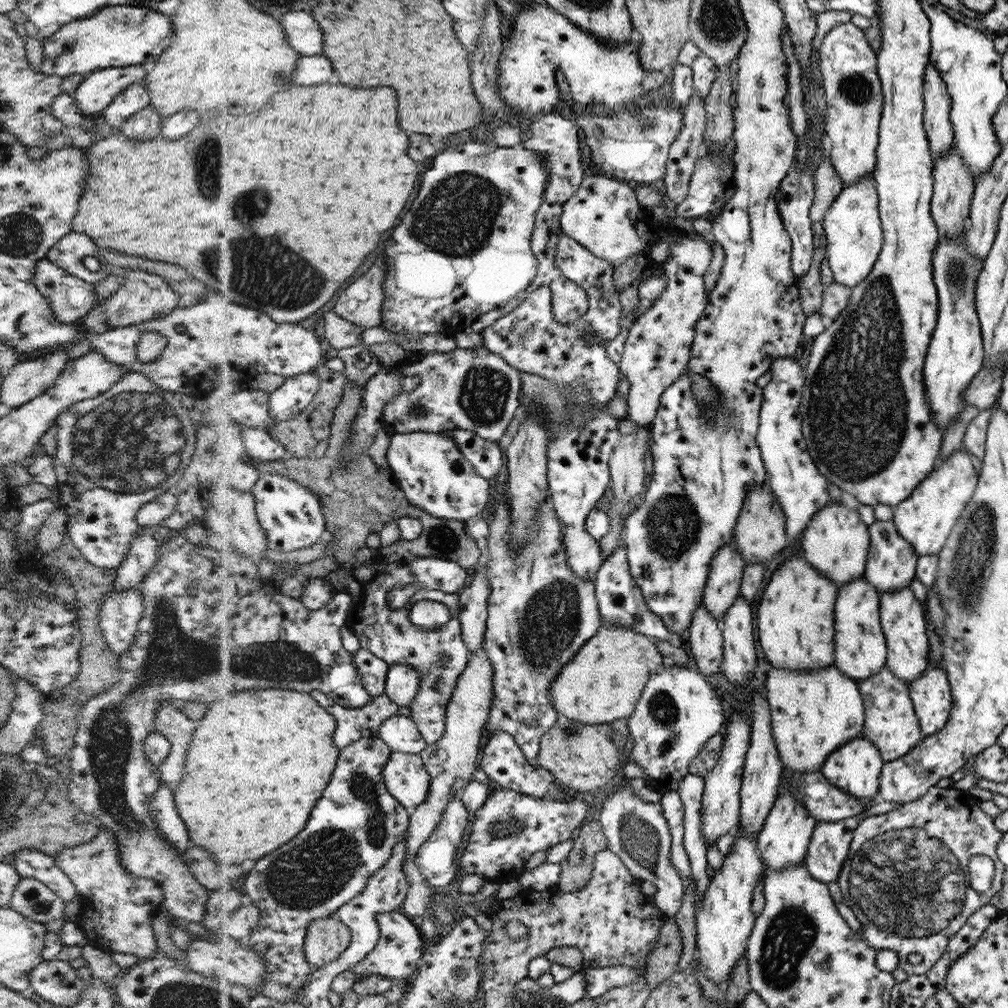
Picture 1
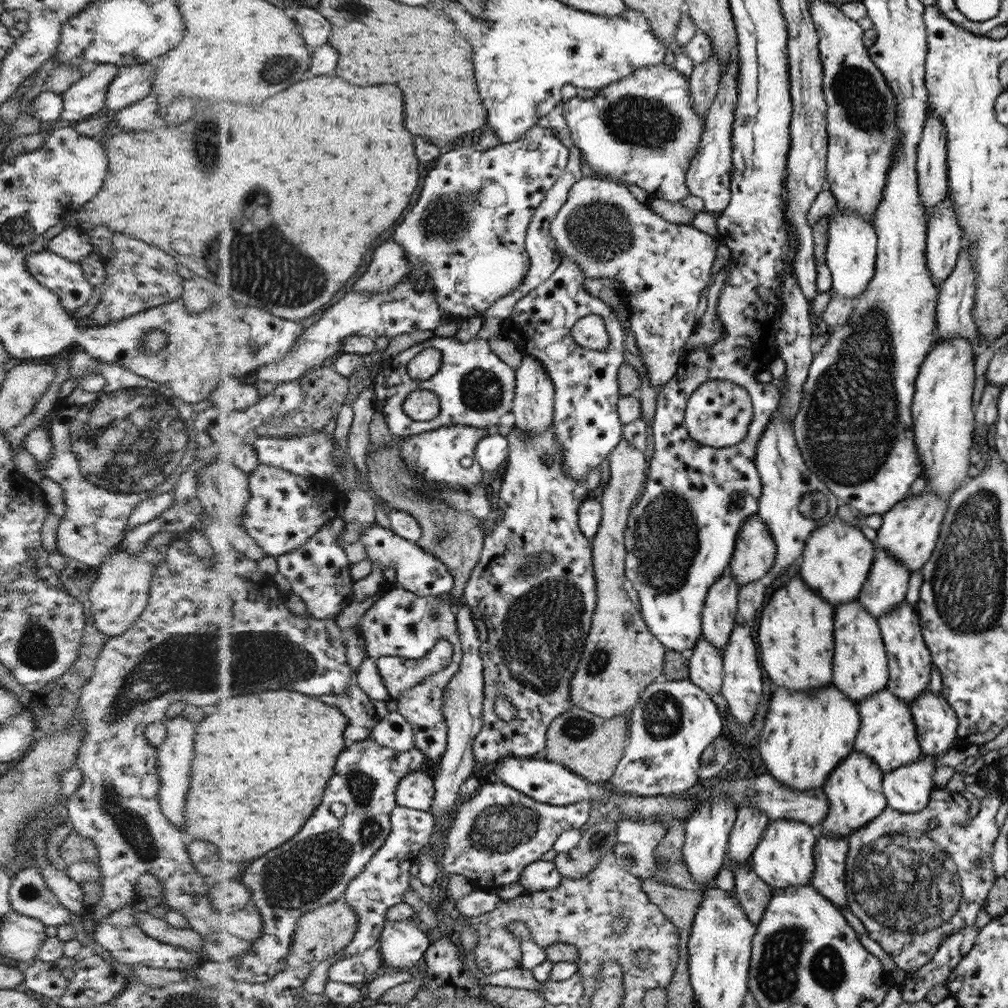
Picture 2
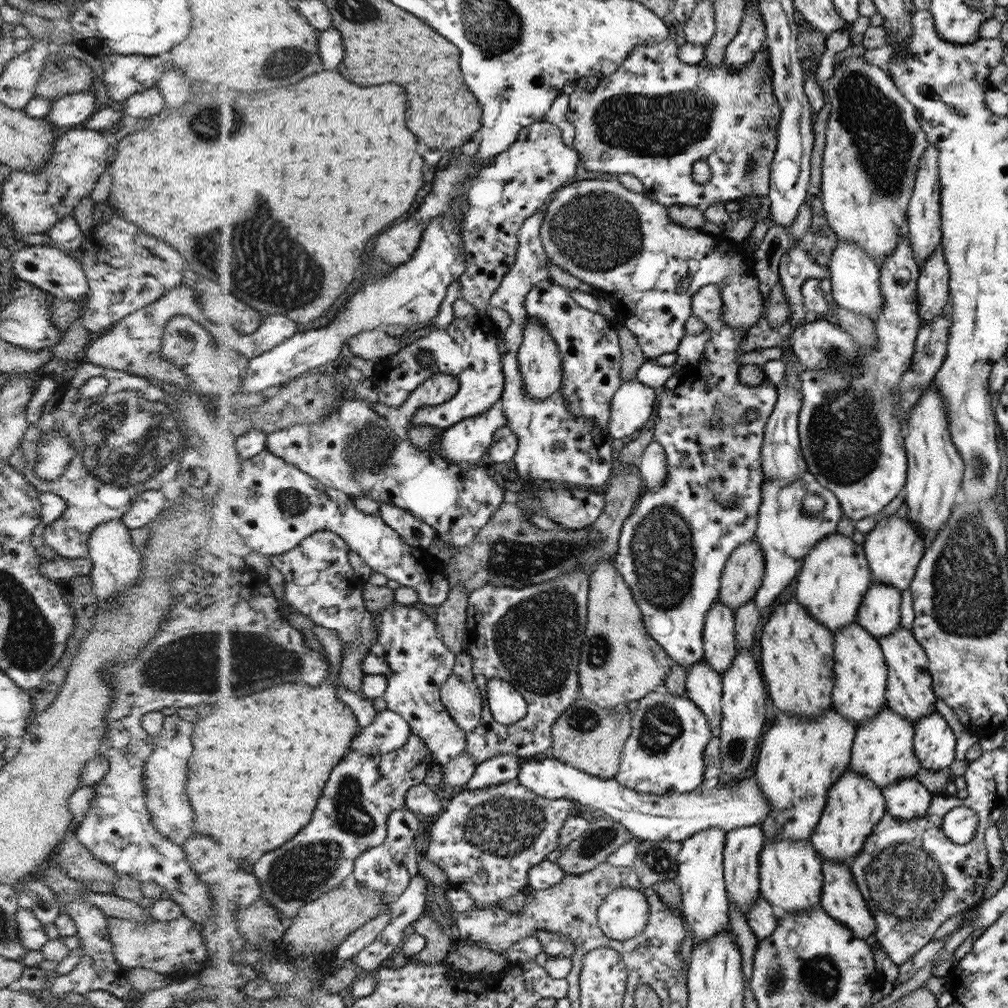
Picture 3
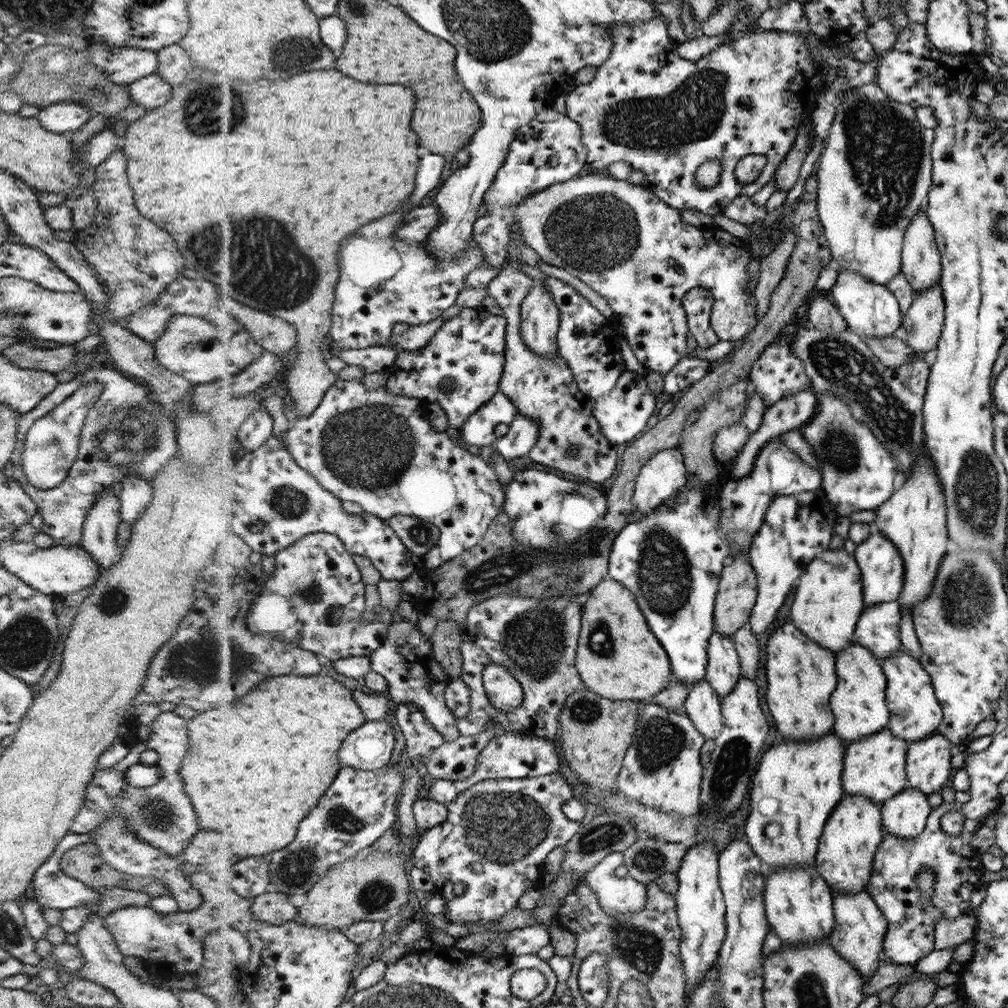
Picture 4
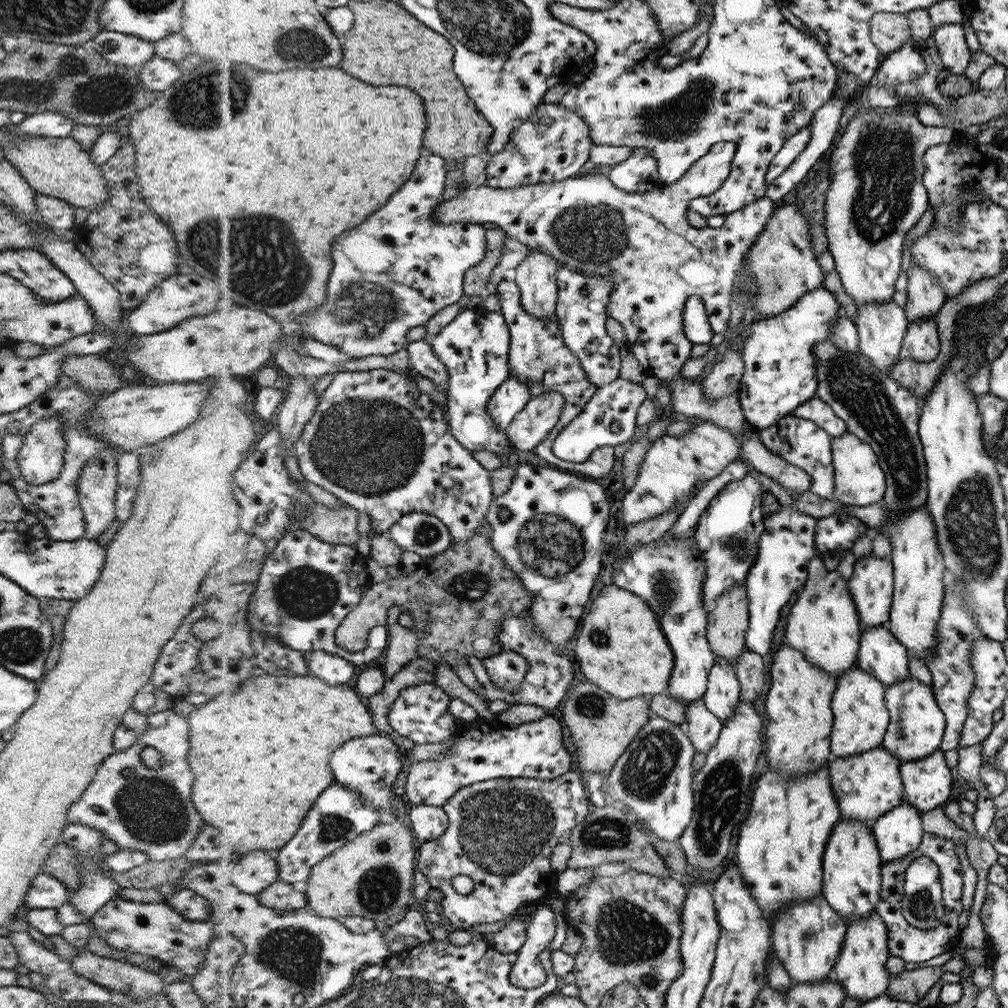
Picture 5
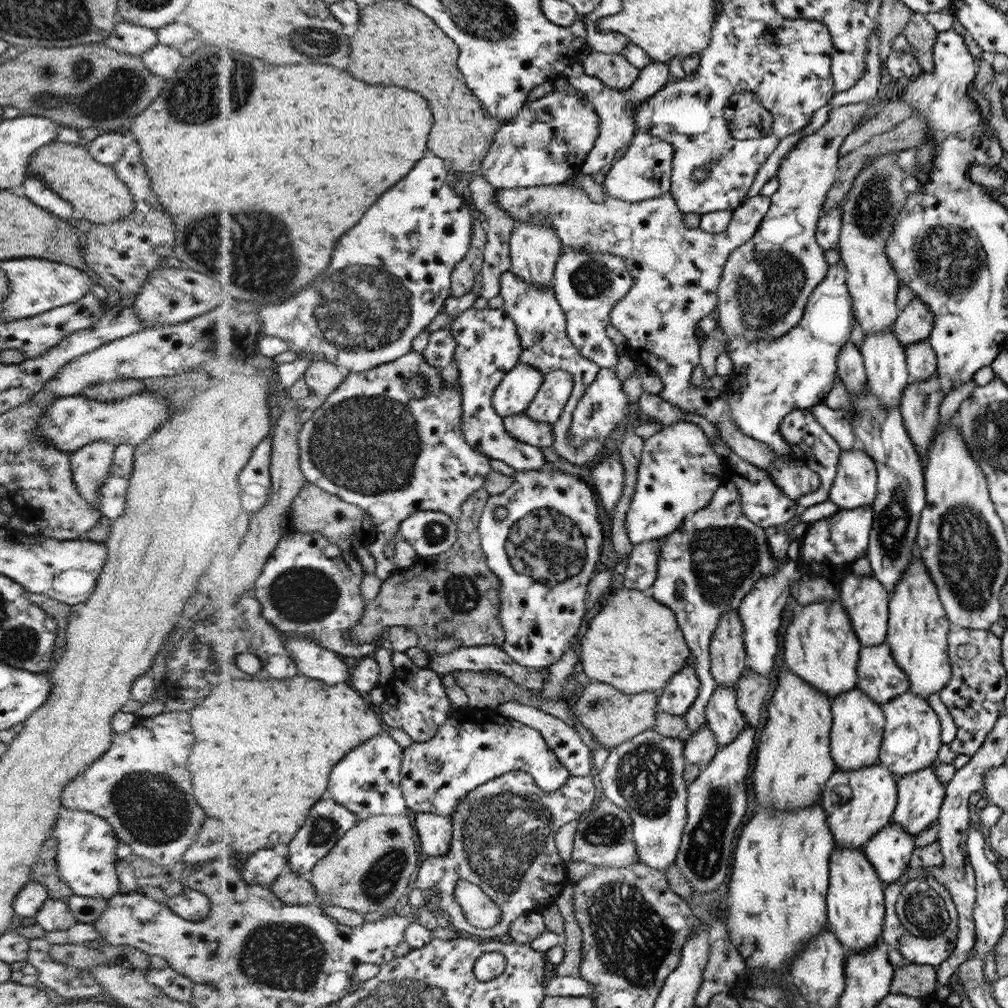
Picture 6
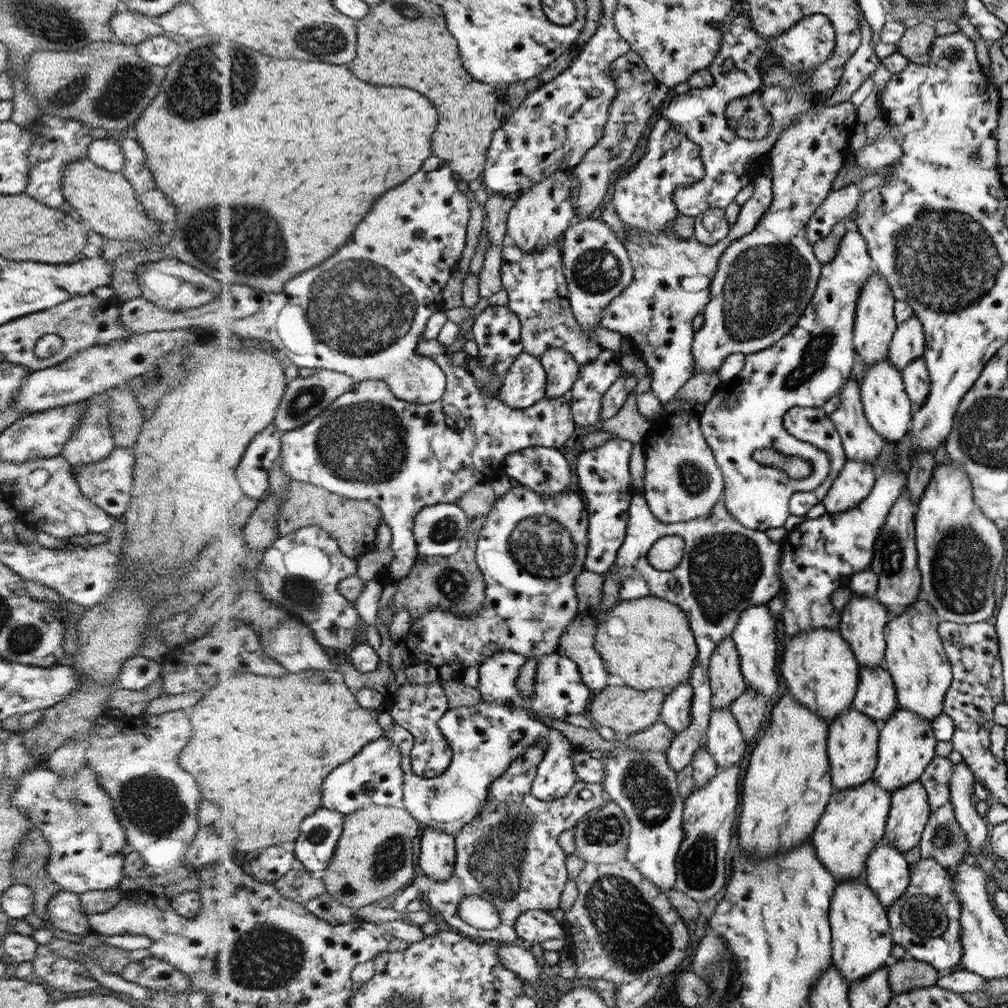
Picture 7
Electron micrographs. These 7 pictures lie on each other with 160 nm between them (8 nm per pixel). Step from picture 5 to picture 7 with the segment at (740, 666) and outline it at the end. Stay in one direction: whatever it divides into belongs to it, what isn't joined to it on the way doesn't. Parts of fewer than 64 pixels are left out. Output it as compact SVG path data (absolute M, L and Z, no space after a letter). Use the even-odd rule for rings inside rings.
M748 686L747 690L728 707L738 721L738 728L748 743L756 740L756 734L762 728L762 722L766 718L764 716L766 704L768 704L768 698L754 687Z

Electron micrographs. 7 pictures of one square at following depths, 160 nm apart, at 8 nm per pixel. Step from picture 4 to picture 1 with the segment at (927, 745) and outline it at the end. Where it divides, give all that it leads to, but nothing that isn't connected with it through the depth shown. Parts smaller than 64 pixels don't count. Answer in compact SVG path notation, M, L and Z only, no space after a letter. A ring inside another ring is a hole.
M942 663L940 666L928 664L924 676L910 683L910 695L920 720L924 739L947 726L954 701L951 684Z

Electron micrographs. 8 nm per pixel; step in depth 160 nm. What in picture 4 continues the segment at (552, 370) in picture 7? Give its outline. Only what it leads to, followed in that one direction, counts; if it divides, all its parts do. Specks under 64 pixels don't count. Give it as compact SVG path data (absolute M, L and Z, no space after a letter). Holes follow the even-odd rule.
M517 416L510 424L506 435L492 445L505 459L527 455L539 438L539 424L528 417Z

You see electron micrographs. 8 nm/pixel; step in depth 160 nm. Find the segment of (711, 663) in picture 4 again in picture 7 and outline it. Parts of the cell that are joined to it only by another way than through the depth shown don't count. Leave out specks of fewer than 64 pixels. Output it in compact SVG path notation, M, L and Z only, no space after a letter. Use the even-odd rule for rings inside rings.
M728 708L711 711L706 748L715 758L718 768L731 767L742 760L746 744L738 728L738 721Z

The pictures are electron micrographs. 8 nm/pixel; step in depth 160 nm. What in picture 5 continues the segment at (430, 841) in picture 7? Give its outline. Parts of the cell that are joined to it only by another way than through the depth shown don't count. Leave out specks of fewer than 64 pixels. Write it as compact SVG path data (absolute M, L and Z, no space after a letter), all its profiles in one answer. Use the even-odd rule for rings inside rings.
M414 805L410 818L415 834L422 842L439 839L450 828L451 818L445 807L432 805Z

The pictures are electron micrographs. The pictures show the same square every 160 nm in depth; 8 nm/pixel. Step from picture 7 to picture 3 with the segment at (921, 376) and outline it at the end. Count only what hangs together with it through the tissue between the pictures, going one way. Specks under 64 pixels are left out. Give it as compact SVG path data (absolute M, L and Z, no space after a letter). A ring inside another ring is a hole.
M940 245L930 254L918 277L921 328L935 316L943 315L944 308L949 307L949 280L949 266L944 260Z

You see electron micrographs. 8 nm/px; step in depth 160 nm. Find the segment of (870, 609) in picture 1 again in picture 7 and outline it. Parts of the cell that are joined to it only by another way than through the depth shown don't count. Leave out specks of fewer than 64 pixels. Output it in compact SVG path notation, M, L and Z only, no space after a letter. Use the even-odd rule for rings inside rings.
M854 708L838 715L831 726L828 736L828 752L832 767L834 789L847 789L873 778L878 766L879 732L881 726L872 717Z

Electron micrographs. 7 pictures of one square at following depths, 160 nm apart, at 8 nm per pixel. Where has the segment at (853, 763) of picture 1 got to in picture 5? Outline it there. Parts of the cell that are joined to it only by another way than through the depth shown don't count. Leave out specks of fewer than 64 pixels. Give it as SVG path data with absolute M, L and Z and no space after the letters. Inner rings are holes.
M840 818L834 825L824 849L821 894L847 922L866 918L880 902L883 859L870 824Z

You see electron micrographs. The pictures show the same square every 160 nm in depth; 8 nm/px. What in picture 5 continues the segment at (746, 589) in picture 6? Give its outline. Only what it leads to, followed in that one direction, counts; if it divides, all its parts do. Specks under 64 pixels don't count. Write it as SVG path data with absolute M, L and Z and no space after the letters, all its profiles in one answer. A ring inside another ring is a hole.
M746 475L742 480L727 484L701 514L696 526L695 549L703 556L707 566L707 580L702 586L702 604L710 613L716 600L730 588L742 584L755 564L758 542L764 530L764 486L754 476Z

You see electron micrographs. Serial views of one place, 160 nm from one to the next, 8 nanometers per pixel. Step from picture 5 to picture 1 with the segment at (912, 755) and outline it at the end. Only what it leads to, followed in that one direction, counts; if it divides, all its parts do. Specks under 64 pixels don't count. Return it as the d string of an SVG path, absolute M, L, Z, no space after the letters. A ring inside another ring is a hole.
M902 588L898 592L883 594L882 604L883 630L888 642L888 670L896 677L900 677L906 684L920 676L928 668L928 634L926 634L926 620L922 604L916 600L912 590Z

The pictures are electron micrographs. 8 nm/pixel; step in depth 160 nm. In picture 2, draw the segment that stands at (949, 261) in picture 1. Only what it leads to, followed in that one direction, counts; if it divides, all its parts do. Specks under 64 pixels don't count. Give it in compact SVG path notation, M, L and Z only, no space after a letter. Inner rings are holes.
M952 337L934 342L920 365L916 394L912 404L914 440L930 477L930 488L947 499L969 476L970 448L974 446L975 413L972 405L976 372L973 344L966 337Z

